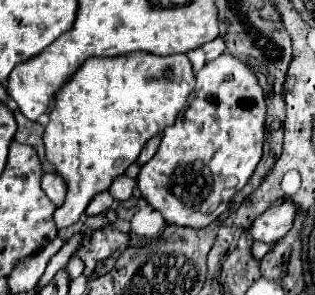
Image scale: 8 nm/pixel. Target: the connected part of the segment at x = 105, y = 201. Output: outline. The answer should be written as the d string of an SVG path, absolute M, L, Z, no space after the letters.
M104 191L92 198L90 204L88 204L88 208L86 208L86 214L88 214L88 216L102 214L102 212L106 212L110 206L112 206L112 196L108 191Z

